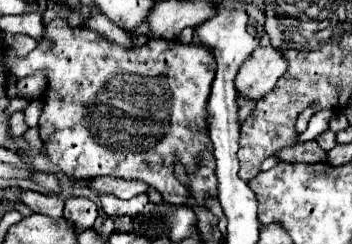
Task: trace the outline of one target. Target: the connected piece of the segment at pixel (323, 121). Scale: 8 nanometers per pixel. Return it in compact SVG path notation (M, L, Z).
M324 108L324 110L316 112L316 114L310 118L308 130L299 134L297 144L302 144L306 142L306 140L312 140L312 138L316 138L318 134L326 132L326 130L328 130L328 122L330 122L332 116L334 116L334 110L332 110L332 108Z

